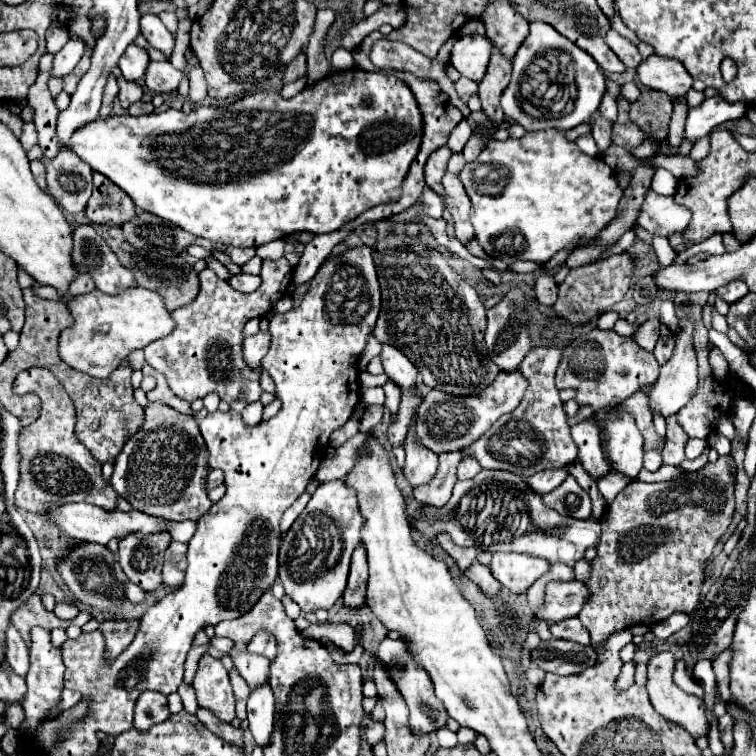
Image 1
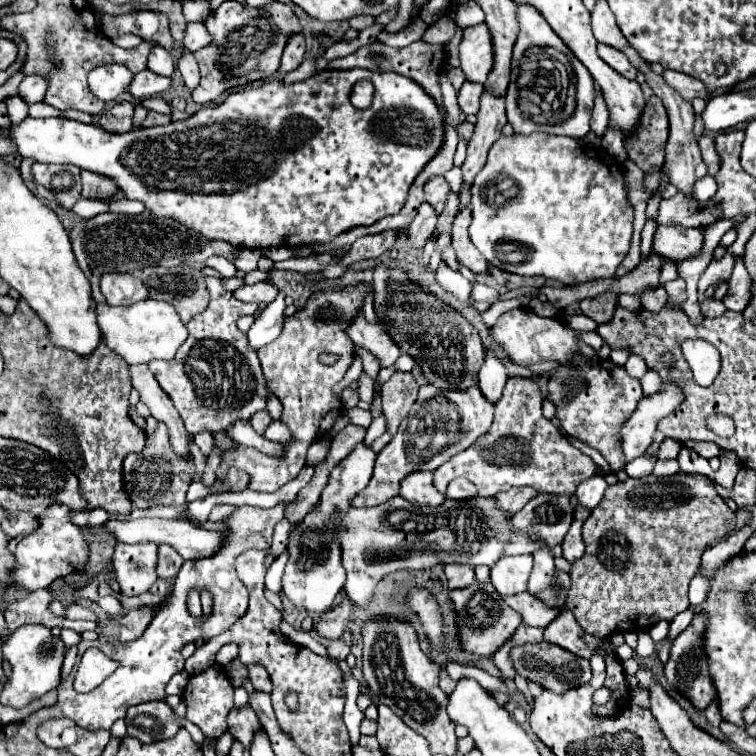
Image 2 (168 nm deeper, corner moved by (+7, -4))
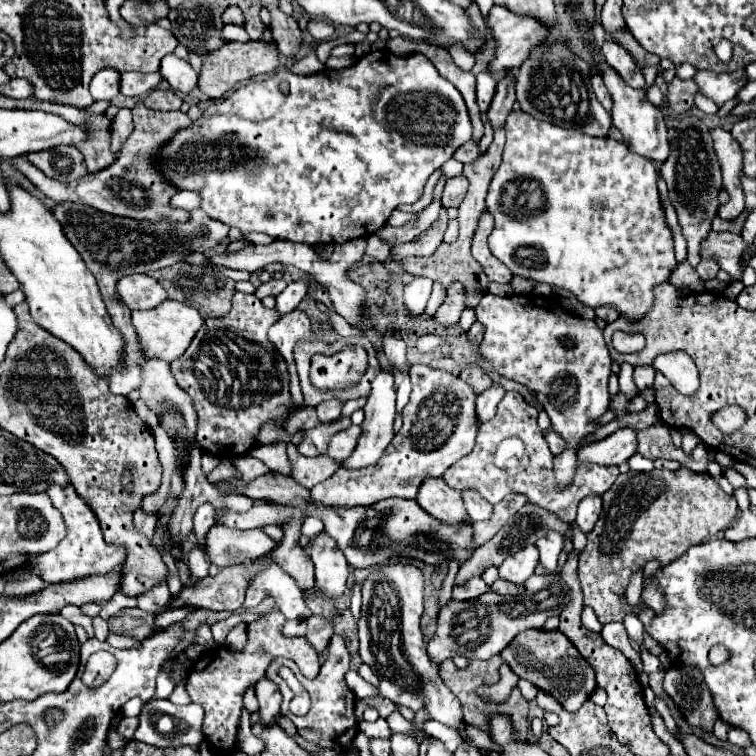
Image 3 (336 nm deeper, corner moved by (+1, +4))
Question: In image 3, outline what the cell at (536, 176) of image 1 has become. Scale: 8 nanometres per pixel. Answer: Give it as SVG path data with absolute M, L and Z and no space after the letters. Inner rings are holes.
M513 110L505 122L505 130L507 130L507 142L505 142L505 150L503 150L503 160L499 170L495 172L495 176L491 178L489 184L489 192L487 192L487 210L491 212L491 216L495 218L495 228L489 234L487 242L489 242L489 250L495 258L499 258L507 268L511 268L511 272L515 276L521 278L531 278L537 282L545 282L549 286L559 286L565 288L569 292L573 292L583 304L597 308L597 306L615 306L621 314L625 314L627 318L635 320L635 318L643 318L643 312L649 310L651 302L653 302L653 292L651 288L655 284L661 284L669 278L671 268L677 264L675 260L675 250L673 250L673 238L671 232L665 224L665 212L661 206L661 198L657 192L657 170L655 164L631 150L625 148L623 142L617 142L613 138L593 138L593 136L583 136L579 130L567 130L561 128L557 124L551 122L541 122L531 118L529 114L521 112L521 110ZM537 196L537 210L533 212L533 202ZM517 210L527 210L531 214L523 216L523 214L515 214Z

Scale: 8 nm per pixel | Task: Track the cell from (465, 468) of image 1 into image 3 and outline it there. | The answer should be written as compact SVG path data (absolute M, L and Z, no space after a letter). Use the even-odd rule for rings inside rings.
M473 488L461 490L461 498L463 498L465 510L467 510L467 514L469 514L469 518L471 518L473 522L477 522L477 520L487 520L487 518L491 516L493 506L491 506L479 492L475 492Z

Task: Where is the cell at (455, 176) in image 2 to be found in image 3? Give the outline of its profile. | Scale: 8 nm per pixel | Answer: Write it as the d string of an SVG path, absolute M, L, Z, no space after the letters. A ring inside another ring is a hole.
M435 282L425 309L427 315L432 316L436 313L437 308L442 304L442 301L444 299L444 294L445 292L442 285L438 282Z

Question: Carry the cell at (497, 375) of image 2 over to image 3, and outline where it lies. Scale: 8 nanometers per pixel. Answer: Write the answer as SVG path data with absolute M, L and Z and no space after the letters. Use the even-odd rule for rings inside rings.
M493 382L483 394L477 396L477 416L481 422L487 422L495 416L499 400L505 396L505 388L499 382Z

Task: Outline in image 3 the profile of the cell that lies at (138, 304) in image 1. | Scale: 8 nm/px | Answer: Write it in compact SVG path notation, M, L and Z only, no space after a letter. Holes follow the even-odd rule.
M163 300L159 306L151 310L133 310L131 322L139 334L139 342L143 344L145 354L149 358L159 358L165 362L173 362L175 358L179 358L187 350L191 338L203 326L203 318L193 306L177 300Z

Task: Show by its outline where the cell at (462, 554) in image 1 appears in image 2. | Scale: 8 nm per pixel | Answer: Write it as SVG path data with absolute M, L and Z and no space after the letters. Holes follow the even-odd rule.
M447 564L445 576L449 580L449 590L471 586L475 582L475 572L469 564Z

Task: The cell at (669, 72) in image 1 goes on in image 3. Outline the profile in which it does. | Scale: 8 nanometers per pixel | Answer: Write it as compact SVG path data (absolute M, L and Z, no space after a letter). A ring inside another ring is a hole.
M697 70L693 80L695 80L699 92L703 96L711 98L717 106L731 100L739 92L739 86L743 86L743 82L747 82L743 70L737 70L735 74L715 74L711 70Z

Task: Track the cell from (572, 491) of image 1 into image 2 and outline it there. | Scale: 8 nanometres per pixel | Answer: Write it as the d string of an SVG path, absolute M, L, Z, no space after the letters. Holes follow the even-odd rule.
M537 494L529 504L525 504L513 518L511 518L511 538L503 550L503 556L517 556L517 554L531 554L539 546L555 546L561 544L569 526L573 522L571 504L567 496L549 496Z

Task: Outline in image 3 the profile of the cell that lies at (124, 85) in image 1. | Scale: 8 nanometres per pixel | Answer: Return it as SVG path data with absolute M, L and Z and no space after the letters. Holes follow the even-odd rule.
M119 108L117 116L111 120L111 128L109 128L109 134L111 134L111 150L113 152L119 152L123 142L127 140L127 136L131 134L131 110L129 108Z

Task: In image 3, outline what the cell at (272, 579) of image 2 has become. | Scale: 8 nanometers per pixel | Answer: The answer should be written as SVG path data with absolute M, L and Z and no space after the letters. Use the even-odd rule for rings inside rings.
M307 517L301 527L301 533L310 538L314 538L322 530L324 530L323 522L315 517Z

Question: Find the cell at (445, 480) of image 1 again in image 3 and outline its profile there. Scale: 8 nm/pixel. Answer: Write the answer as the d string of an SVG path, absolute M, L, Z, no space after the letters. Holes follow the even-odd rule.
M507 392L497 406L495 418L481 424L473 452L449 466L449 470L445 470L443 474L443 480L455 490L477 488L481 496L491 504L501 502L511 492L525 494L529 502L559 514L559 518L571 524L575 520L577 504L581 502L581 498L585 498L587 494L607 492L613 486L619 468L597 466L593 462L577 462L573 484L569 488L559 488L553 474L555 456L551 454L537 424L537 414L537 408L529 406L519 392Z

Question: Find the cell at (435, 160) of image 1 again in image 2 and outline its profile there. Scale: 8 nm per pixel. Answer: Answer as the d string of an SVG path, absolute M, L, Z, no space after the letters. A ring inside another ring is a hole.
M433 178L425 184L425 200L435 208L437 214L443 212L447 196L449 196L449 184L445 178Z

